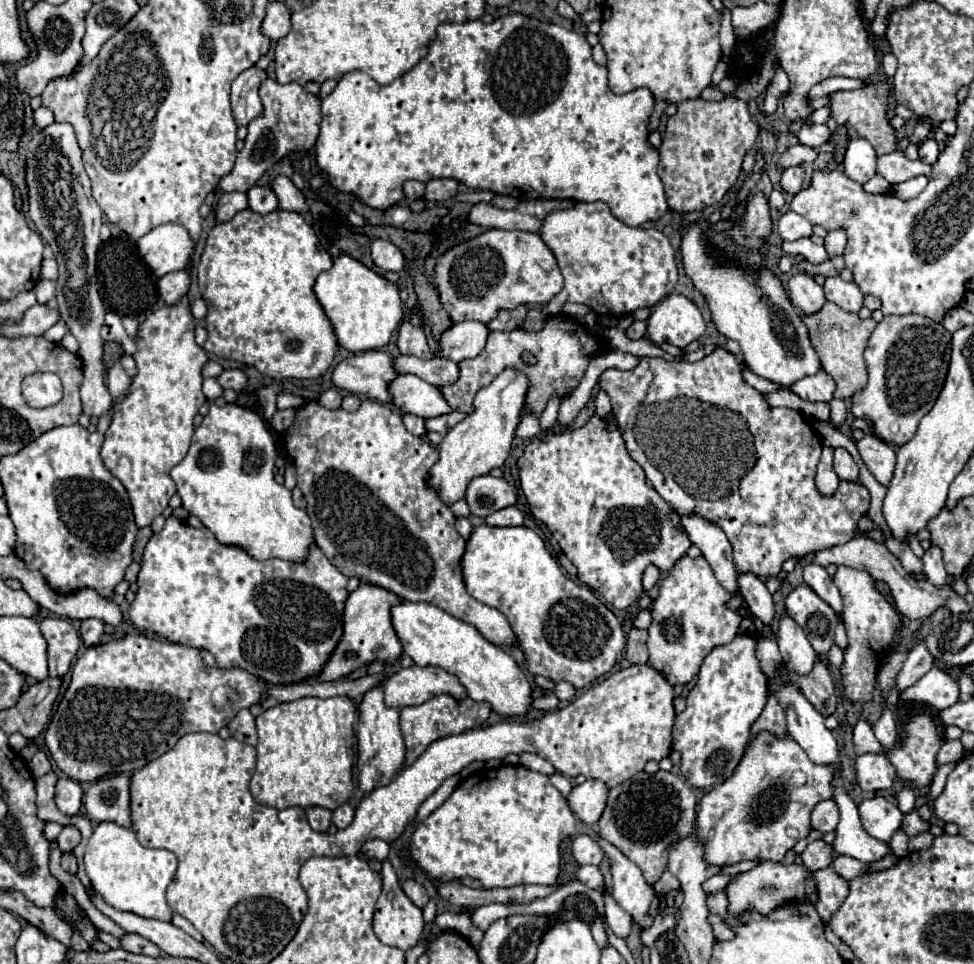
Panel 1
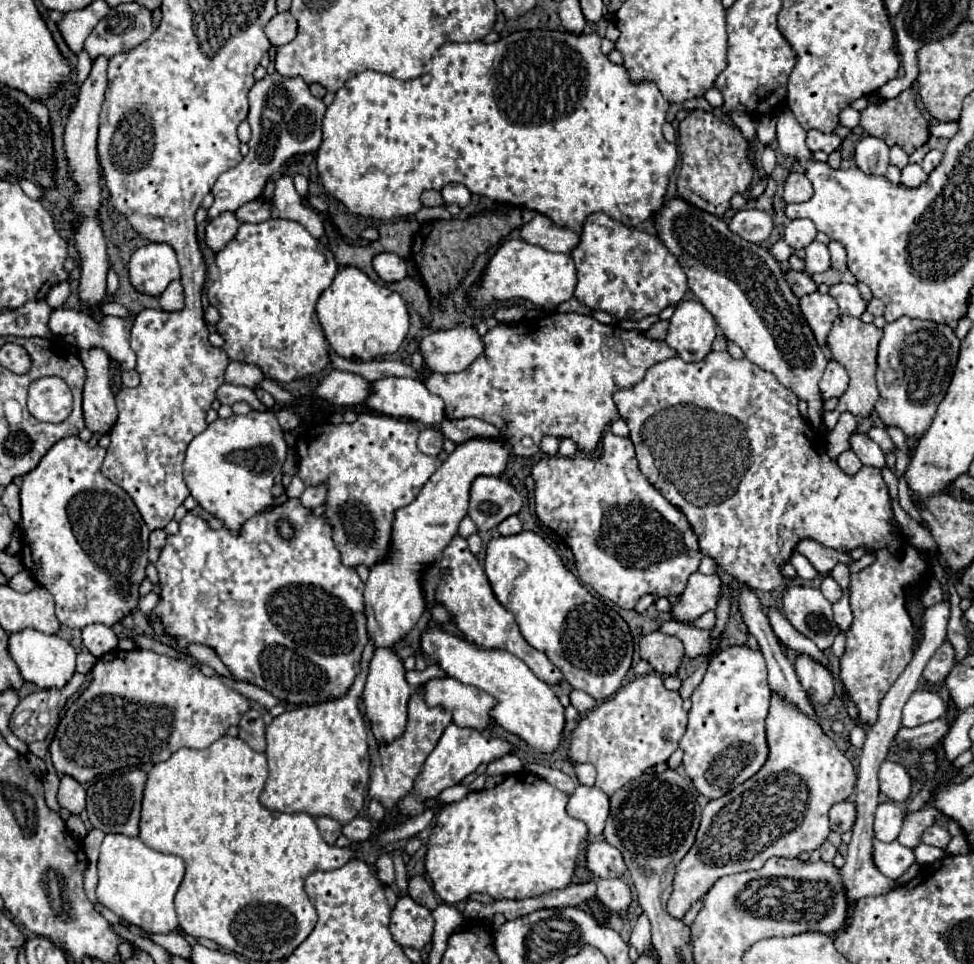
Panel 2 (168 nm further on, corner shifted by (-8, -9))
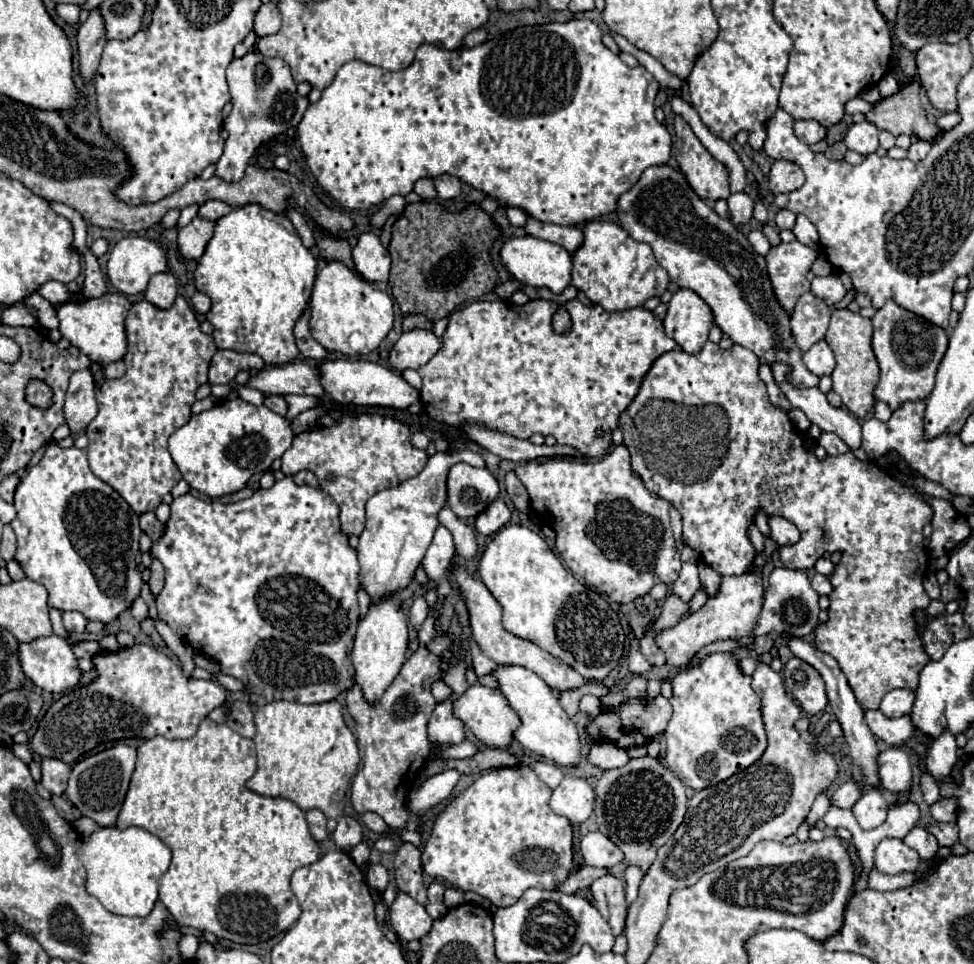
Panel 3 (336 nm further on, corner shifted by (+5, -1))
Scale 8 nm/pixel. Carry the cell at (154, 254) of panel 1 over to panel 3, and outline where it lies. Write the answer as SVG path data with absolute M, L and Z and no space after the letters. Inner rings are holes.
M124 238L108 258L108 278L122 294L138 294L148 286L150 276L166 272L164 250L146 238Z

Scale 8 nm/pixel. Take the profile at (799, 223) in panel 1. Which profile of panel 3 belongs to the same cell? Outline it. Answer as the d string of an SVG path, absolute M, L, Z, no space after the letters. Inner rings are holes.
M780 210L780 212L776 214L776 224L778 224L780 230L784 230L784 228L792 230L792 228L794 228L794 220L796 220L796 214L790 212L790 210Z

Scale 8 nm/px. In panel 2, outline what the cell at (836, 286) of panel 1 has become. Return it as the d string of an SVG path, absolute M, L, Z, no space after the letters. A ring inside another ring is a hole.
M843 282L841 284L835 284L835 286L831 286L829 294L837 300L841 314L861 318L861 314L867 308L867 302L861 298L859 290L853 284L843 284Z

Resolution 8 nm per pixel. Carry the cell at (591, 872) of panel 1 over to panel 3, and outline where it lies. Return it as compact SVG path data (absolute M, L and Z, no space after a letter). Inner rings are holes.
M606 874L606 876L598 878L590 886L594 904L596 904L598 912L610 924L614 936L620 936L624 932L624 926L626 926L626 910L628 910L628 906L626 906L624 886L626 884L614 874Z

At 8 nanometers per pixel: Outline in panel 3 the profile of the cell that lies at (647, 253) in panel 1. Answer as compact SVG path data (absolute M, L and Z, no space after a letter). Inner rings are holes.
M588 222L584 228L584 244L572 254L572 260L572 286L608 312L644 306L648 298L662 296L670 284L668 272L654 260L652 248L634 242L628 232L614 222Z

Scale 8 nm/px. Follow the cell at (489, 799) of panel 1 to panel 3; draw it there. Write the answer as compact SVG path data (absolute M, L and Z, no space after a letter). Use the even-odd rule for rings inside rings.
M520 764L520 766L508 766L508 768L494 768L486 774L482 774L468 790L464 790L458 798L452 800L452 804L448 804L444 808L444 812L440 812L438 820L434 822L434 830L432 836L428 840L428 844L422 850L422 868L424 872L428 872L434 880L446 880L444 884L450 884L454 888L460 888L464 892L472 890L484 898L488 898L492 904L496 904L498 908L502 906L512 906L514 902L518 902L518 898L528 890L528 888L542 888L542 890L554 890L556 886L560 886L562 882L568 880L568 874L572 870L572 826L570 820L564 816L558 816L550 810L548 802L550 802L550 794L552 790L534 774L532 766L528 764Z

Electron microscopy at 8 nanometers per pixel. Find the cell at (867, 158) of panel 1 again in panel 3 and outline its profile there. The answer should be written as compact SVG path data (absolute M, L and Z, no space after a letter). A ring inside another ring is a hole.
M868 120L852 124L844 142L850 150L856 150L860 154L872 154L878 148L878 128Z

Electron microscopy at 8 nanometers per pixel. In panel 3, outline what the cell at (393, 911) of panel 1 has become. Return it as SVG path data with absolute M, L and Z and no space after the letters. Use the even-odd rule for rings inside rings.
M400 892L390 906L390 924L402 940L420 940L432 928L432 918L426 908Z

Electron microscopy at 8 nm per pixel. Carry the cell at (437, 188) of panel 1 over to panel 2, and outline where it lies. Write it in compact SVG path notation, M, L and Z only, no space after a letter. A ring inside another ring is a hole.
M449 184L441 190L445 204L457 204L457 206L467 206L471 200L471 192L463 184Z

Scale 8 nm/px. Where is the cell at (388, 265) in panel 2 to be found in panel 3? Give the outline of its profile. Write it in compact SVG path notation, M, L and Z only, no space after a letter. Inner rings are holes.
M374 232L360 236L358 244L352 250L354 268L366 282L388 282L390 274L390 254L380 244L380 238Z

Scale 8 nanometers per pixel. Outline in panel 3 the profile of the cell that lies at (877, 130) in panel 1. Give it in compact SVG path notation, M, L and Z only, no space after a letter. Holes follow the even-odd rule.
M912 82L894 96L880 100L876 108L866 114L866 120L874 122L878 130L888 130L894 136L908 134L922 140L934 140L942 130L926 118L924 108L920 108L918 94L920 84Z

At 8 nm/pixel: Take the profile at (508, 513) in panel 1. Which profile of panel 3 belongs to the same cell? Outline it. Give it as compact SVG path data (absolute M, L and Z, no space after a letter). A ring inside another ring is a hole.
M496 498L492 504L486 506L486 510L482 510L478 516L476 516L476 522L474 522L474 528L478 534L484 534L484 536L492 536L496 534L502 526L506 526L510 522L510 508L504 500Z

